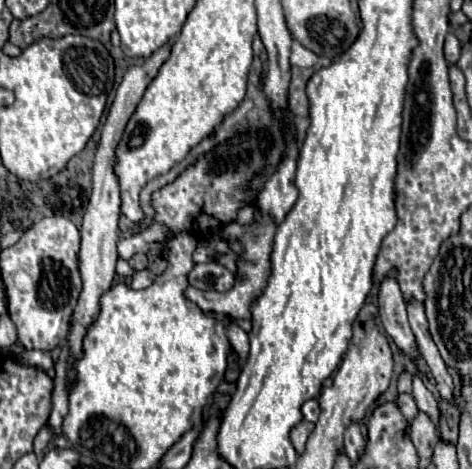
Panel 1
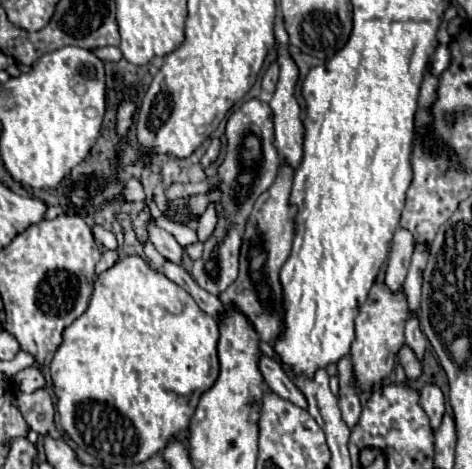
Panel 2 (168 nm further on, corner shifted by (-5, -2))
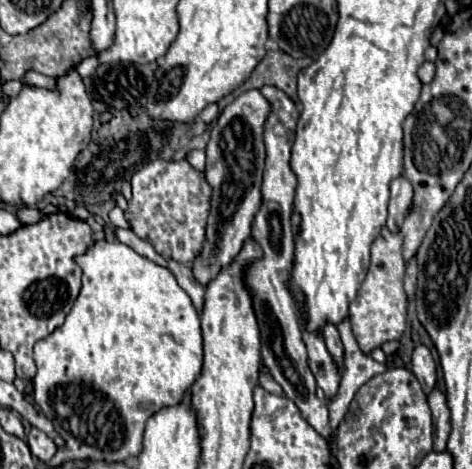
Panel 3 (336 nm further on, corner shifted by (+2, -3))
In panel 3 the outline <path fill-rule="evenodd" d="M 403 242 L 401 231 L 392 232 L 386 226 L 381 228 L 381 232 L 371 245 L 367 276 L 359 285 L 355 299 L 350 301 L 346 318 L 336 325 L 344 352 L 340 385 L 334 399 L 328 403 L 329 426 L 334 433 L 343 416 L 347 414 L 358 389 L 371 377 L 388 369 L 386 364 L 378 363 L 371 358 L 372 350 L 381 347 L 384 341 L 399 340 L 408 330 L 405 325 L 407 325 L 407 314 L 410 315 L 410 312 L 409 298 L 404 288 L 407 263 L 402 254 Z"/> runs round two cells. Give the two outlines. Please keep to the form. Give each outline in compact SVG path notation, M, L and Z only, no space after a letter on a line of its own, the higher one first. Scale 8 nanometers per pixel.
M386 226L381 228L374 239L370 250L370 264L367 276L358 287L357 295L348 307L352 331L357 338L361 351L370 354L375 348L381 347L384 341L399 340L408 330L407 314L408 296L404 288L406 262L403 258L404 237L401 231L392 232Z
M348 316L341 323L337 323L336 327L343 343L344 352L340 370L340 385L334 399L328 403L329 426L334 433L343 416L347 414L349 405L358 389L371 377L388 369L386 364L378 363L371 358L370 354L361 351Z

